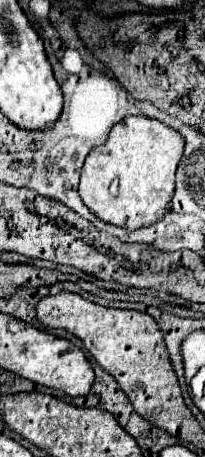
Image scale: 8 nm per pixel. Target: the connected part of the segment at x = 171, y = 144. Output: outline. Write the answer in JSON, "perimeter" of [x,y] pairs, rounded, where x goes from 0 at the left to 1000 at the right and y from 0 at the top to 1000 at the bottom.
{"perimeter":[[[629,256],[571,269],[512,317],[454,326],[405,361],[385,427],[493,484],[659,505],[795,479],[854,422],[854,374],[893,339],[893,300],[727,256]]]}

